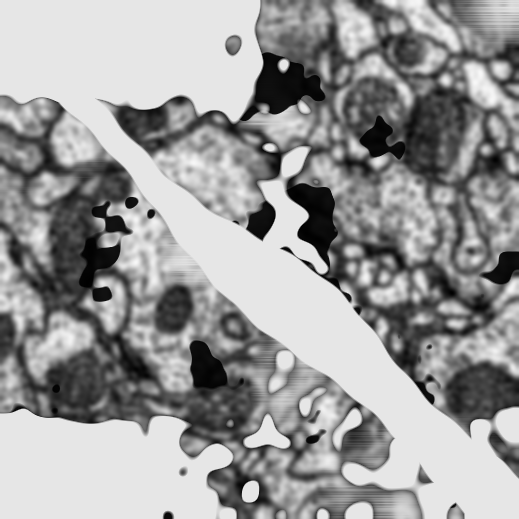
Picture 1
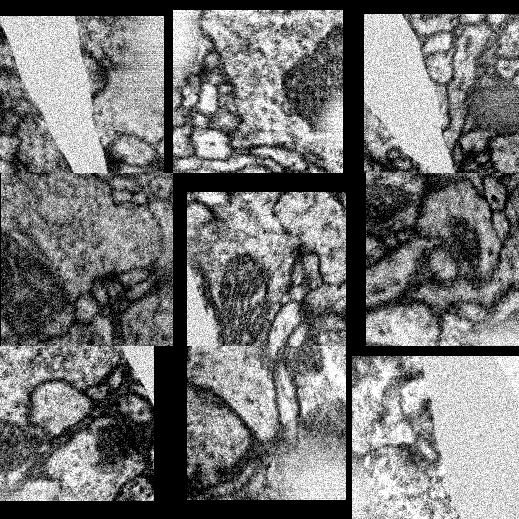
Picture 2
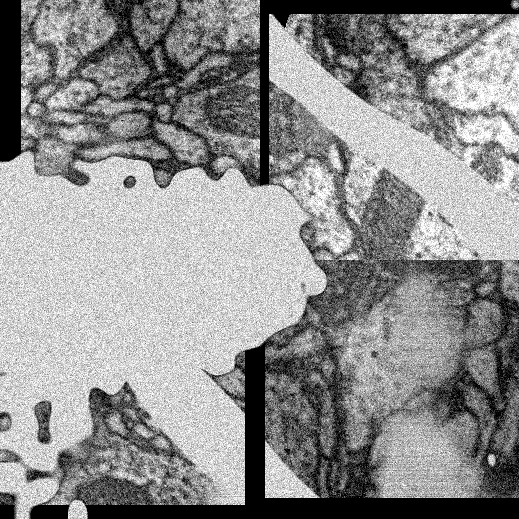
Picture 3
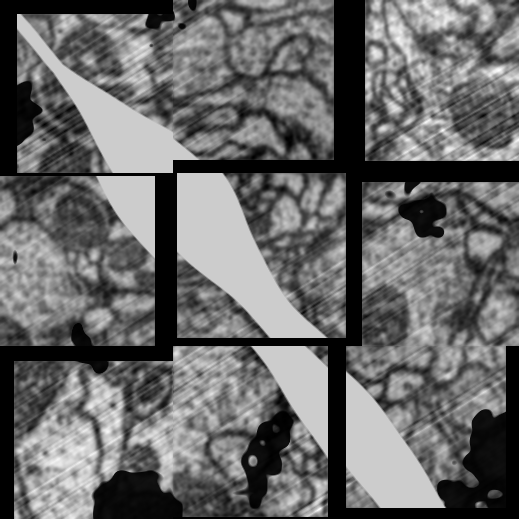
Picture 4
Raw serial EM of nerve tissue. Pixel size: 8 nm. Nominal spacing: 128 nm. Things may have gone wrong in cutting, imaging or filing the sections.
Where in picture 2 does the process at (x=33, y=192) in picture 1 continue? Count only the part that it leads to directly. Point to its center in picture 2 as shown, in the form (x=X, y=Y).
(x=288, y=409)

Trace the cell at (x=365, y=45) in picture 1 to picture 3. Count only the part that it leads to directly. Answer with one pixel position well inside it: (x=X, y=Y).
(x=487, y=321)

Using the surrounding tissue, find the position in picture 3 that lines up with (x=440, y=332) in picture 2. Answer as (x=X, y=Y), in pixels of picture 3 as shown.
(x=480, y=359)

